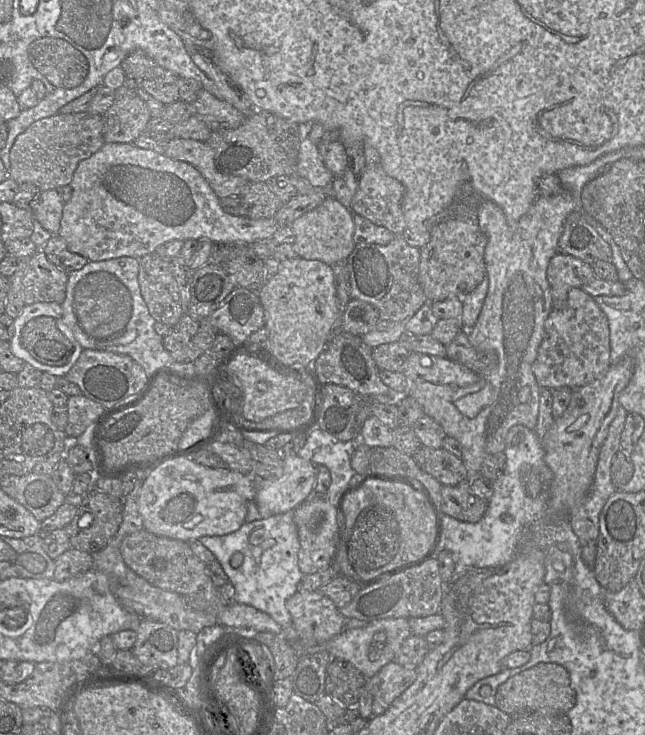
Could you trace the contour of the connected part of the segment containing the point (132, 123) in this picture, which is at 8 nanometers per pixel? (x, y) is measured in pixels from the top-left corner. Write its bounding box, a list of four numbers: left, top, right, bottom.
[102,78,152,143]

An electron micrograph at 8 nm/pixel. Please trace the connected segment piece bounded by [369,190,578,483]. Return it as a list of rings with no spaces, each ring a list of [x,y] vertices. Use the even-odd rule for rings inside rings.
[[[568,190],[554,196],[538,194],[531,208],[517,223],[510,224],[502,209],[494,202],[484,200],[477,210],[478,224],[487,237],[485,248],[486,275],[489,289],[482,310],[475,325],[469,330],[470,344],[481,353],[494,352],[497,356],[495,368],[480,375],[479,380],[469,386],[460,387],[449,384],[435,384],[428,381],[412,381],[403,393],[389,390],[388,393],[370,396],[372,403],[393,404],[397,398],[413,397],[422,406],[424,413],[441,425],[447,436],[458,440],[462,448],[462,460],[468,470],[467,481],[470,483],[480,476],[484,458],[503,452],[506,447],[508,431],[516,425],[523,425],[534,430],[538,413],[541,387],[536,381],[532,365],[537,358],[538,349],[545,336],[545,320],[552,308],[550,286],[547,280],[547,268],[551,258],[559,250],[559,239],[567,216],[572,211],[578,211],[573,195]],[[493,389],[492,400],[478,413],[469,418],[456,407],[456,401],[480,390]]]

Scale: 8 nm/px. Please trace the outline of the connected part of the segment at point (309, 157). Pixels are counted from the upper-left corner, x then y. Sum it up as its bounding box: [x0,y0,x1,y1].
[296,136,334,188]

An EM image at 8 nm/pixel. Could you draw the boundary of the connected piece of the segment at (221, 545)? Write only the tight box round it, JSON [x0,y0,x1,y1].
[199,509,304,627]

